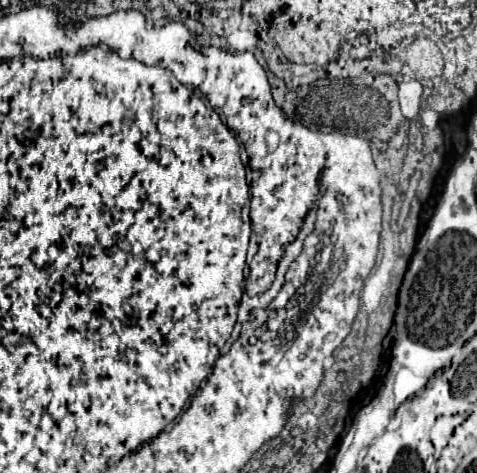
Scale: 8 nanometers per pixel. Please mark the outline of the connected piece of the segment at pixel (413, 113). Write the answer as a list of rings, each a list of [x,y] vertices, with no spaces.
[[[411,78],[399,84],[399,102],[401,102],[401,112],[405,118],[417,118],[419,106],[421,106],[421,96],[423,96],[423,86],[419,80]]]

